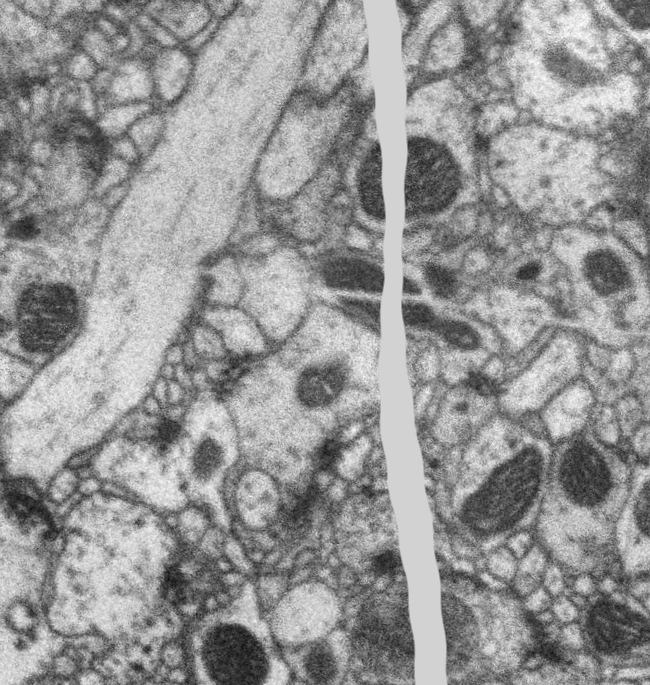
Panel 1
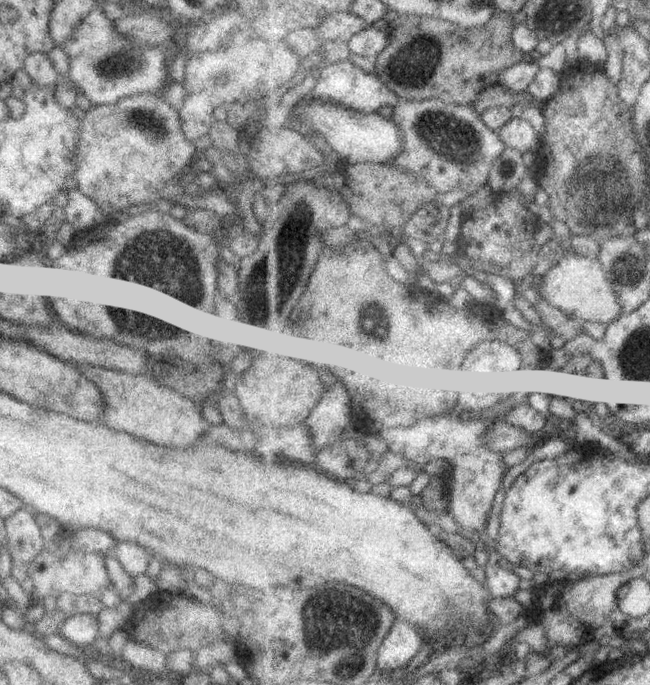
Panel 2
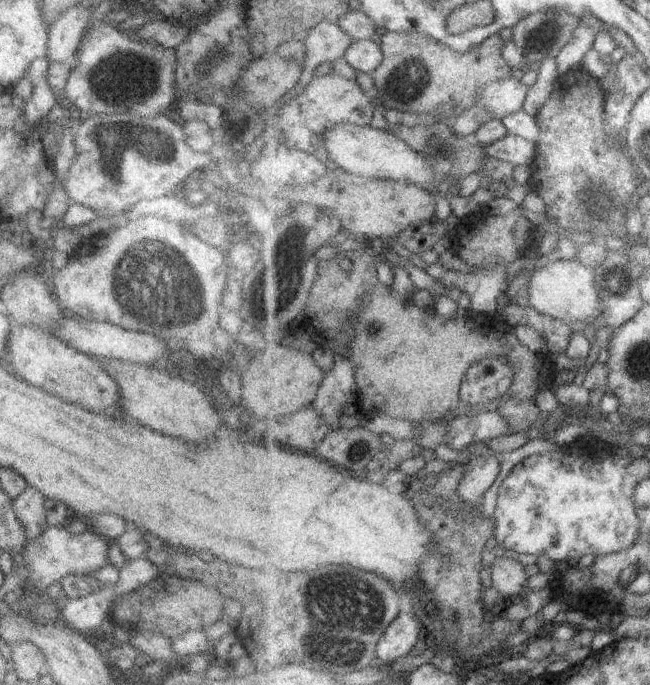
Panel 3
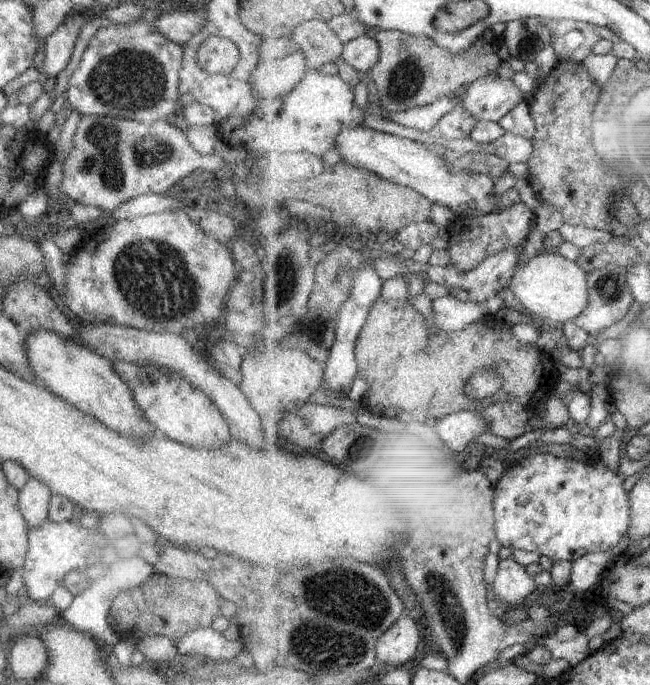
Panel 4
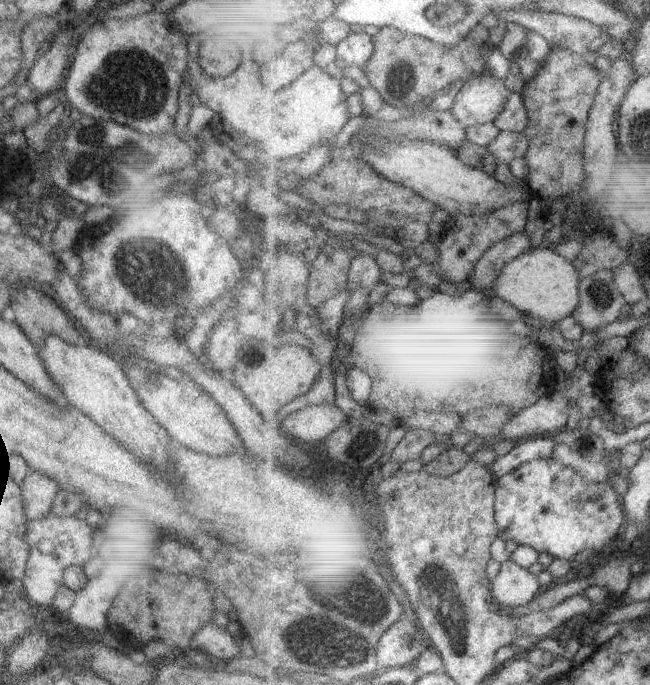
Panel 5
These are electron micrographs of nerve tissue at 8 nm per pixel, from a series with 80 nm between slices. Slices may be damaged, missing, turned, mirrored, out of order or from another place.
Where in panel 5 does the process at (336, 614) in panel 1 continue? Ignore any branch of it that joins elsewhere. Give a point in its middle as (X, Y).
(541, 284)

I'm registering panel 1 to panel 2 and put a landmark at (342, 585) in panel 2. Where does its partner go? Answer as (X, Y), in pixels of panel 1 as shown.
(82, 327)

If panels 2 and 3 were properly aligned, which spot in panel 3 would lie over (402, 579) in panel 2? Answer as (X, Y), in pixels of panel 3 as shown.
(404, 568)

